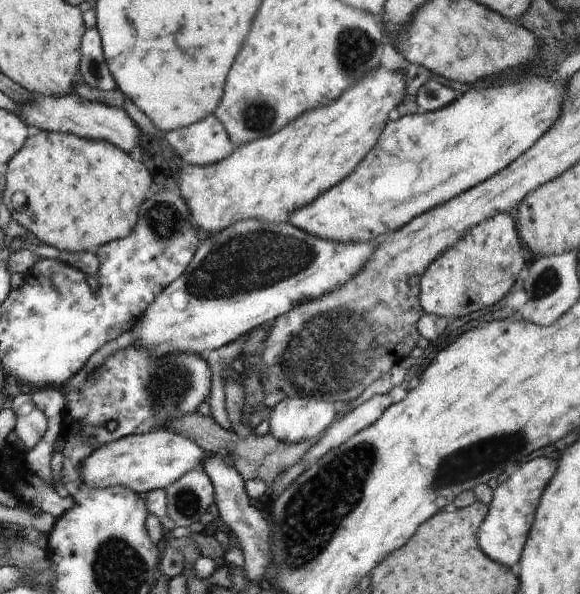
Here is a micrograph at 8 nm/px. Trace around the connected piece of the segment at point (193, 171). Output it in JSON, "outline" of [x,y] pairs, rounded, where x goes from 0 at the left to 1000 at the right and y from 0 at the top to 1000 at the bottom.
{"outline":[[[659,106],[643,116],[633,130],[626,130],[616,143],[598,150],[581,170],[560,180],[547,180],[540,187],[522,190],[505,200],[484,221],[443,232],[433,241],[407,246],[405,254],[367,278],[317,276],[309,293],[309,327],[326,352],[329,379],[360,399],[367,392],[383,392],[402,375],[422,369],[450,369],[460,375],[497,375],[498,359],[509,352],[522,352],[540,342],[555,325],[578,315],[602,298],[616,276],[647,247],[657,221],[671,202],[671,190],[691,173],[698,160],[698,130],[695,123]]]}

